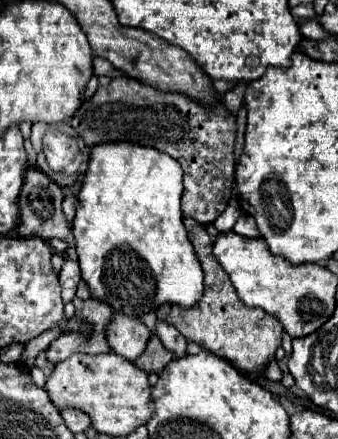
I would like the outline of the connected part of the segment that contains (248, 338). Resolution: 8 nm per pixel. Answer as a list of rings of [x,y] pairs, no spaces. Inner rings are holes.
[[[185,218],[183,224],[187,228],[191,244],[195,244],[197,258],[205,272],[205,294],[199,300],[199,304],[193,308],[185,310],[185,308],[177,308],[173,304],[165,304],[165,308],[159,314],[163,316],[165,322],[173,324],[187,338],[187,342],[193,342],[197,346],[211,350],[213,354],[217,354],[221,358],[227,358],[237,370],[251,372],[251,374],[263,374],[267,364],[271,360],[275,360],[275,352],[281,346],[283,328],[281,328],[279,320],[261,308],[249,308],[249,306],[241,304],[227,272],[221,268],[221,264],[211,254],[213,240],[207,234],[205,226],[197,224],[191,218]]]

